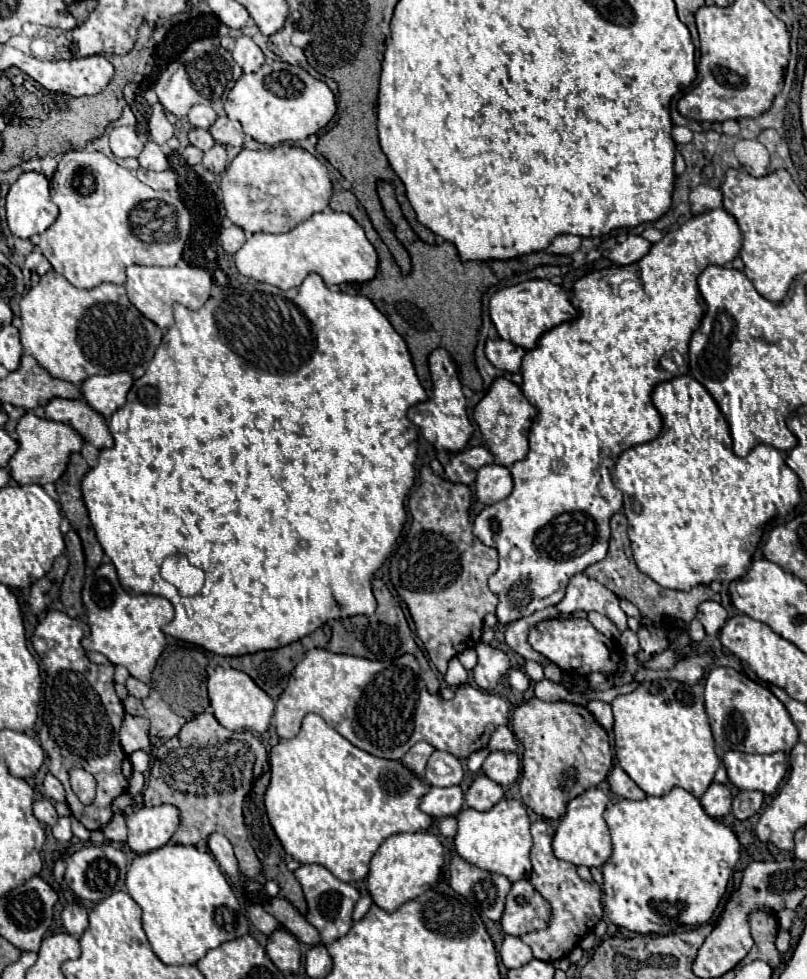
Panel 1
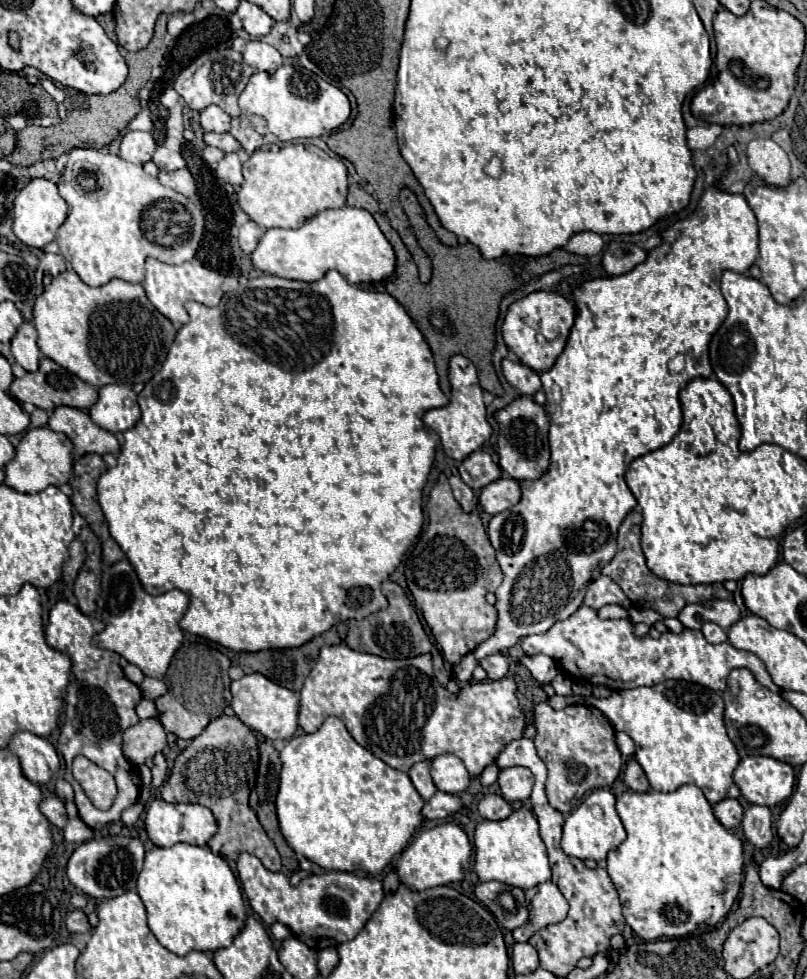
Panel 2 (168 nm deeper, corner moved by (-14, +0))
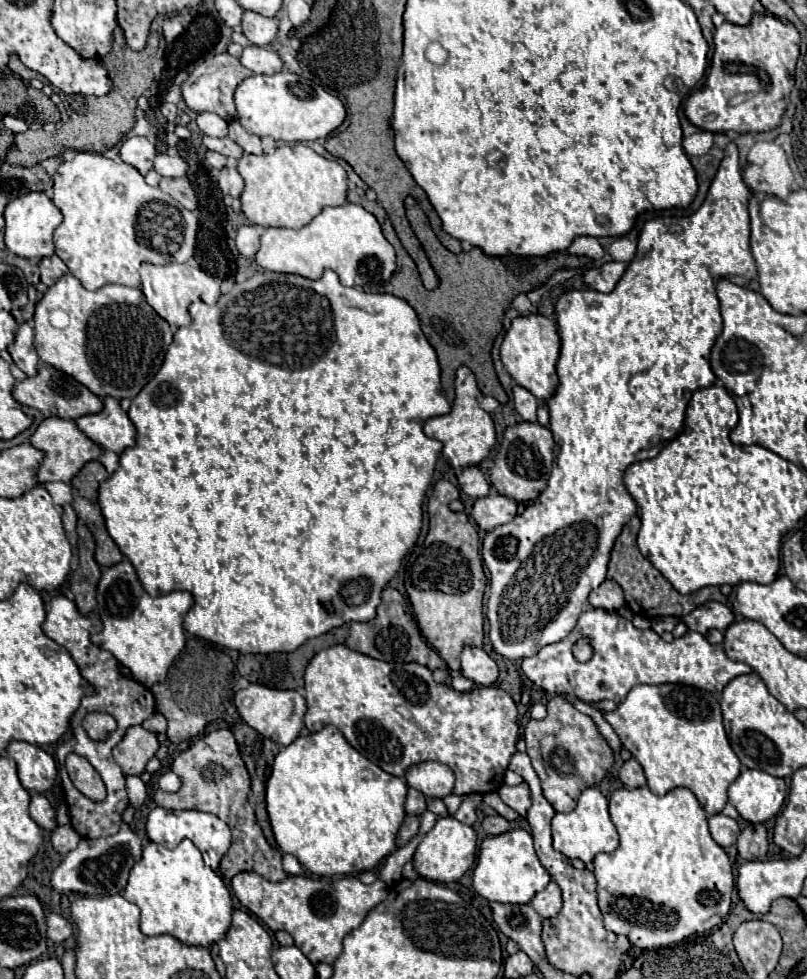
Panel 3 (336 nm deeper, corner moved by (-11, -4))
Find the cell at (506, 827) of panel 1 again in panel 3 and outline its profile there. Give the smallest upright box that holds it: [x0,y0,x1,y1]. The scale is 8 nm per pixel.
[473,829,551,905]

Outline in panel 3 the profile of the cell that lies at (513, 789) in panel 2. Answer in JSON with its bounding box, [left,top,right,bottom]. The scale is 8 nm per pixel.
[497,783,531,817]

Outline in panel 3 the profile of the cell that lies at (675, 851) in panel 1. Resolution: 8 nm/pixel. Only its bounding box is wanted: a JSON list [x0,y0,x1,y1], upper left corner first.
[593,787,735,951]

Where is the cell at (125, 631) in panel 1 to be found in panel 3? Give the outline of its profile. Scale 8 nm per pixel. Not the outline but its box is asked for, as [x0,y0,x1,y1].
[91,559,193,687]

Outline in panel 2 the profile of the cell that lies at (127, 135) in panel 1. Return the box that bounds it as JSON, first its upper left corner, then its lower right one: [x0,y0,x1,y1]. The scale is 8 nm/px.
[120,131,156,165]

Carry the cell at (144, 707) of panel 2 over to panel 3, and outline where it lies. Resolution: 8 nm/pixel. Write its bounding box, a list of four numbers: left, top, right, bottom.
[143,713,167,733]

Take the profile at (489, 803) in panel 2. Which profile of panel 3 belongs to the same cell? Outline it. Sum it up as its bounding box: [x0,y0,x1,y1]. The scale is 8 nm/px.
[483,815,511,835]

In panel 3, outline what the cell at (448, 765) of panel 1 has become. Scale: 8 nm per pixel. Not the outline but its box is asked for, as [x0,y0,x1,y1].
[405,761,455,797]

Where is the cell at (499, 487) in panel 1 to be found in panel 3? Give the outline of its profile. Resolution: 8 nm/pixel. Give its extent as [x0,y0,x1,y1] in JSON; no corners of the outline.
[471,493,517,531]

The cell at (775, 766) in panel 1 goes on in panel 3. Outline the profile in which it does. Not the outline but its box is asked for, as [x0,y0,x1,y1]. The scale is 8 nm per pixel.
[729,769,787,823]

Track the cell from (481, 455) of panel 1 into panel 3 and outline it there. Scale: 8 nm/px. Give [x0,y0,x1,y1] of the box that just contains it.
[457,467,491,499]

